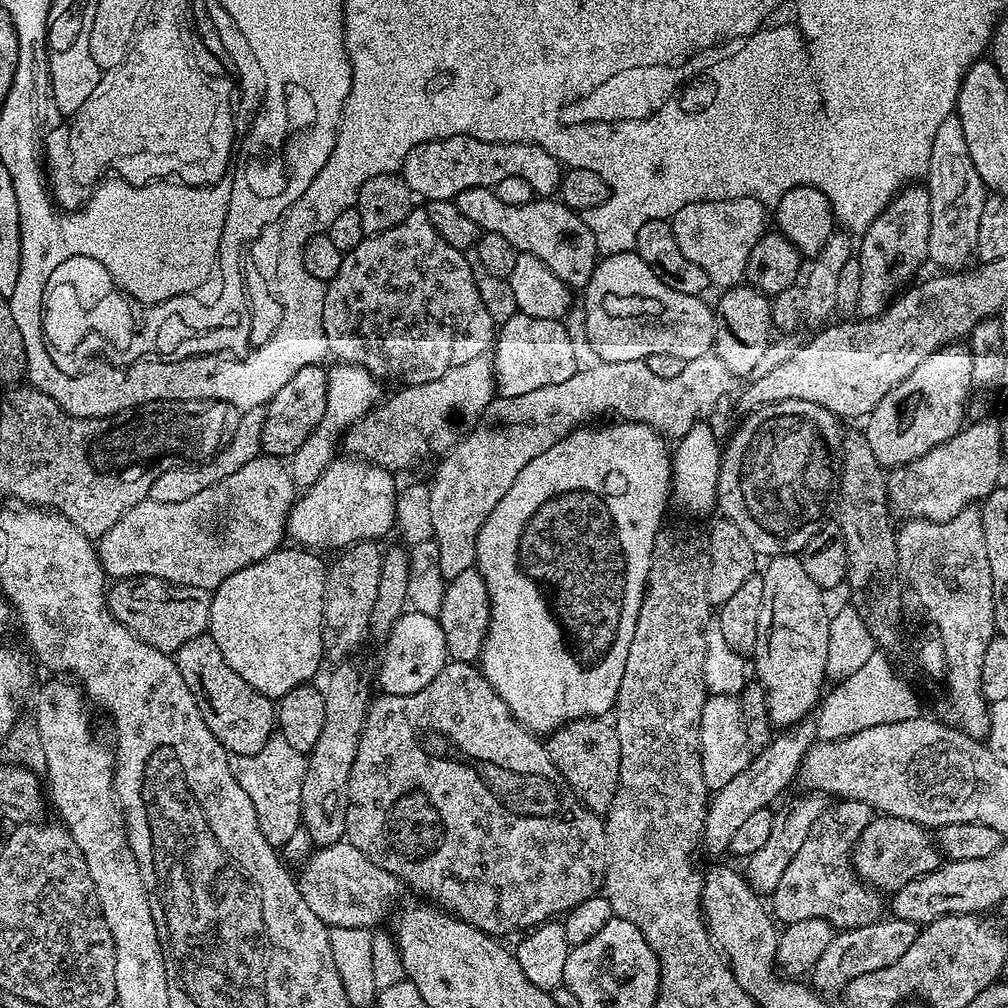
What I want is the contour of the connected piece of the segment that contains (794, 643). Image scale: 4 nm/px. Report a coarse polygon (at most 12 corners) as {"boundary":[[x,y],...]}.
{"boundary":[[799,555],[762,568],[754,676],[769,721],[809,719],[830,610]]}

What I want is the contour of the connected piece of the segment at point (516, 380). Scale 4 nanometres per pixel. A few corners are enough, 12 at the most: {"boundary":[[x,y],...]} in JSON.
{"boundary":[[559,320],[499,325],[492,369],[503,399],[578,371]]}

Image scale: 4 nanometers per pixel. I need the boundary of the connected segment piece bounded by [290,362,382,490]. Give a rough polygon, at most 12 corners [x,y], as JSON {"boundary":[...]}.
{"boundary":[[362,366],[328,368],[326,414],[290,458],[307,490],[382,396]]}

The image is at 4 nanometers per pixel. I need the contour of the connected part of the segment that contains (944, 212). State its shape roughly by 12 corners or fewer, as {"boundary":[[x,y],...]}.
{"boundary":[[955,114],[932,139],[928,260],[963,269],[986,189]]}

